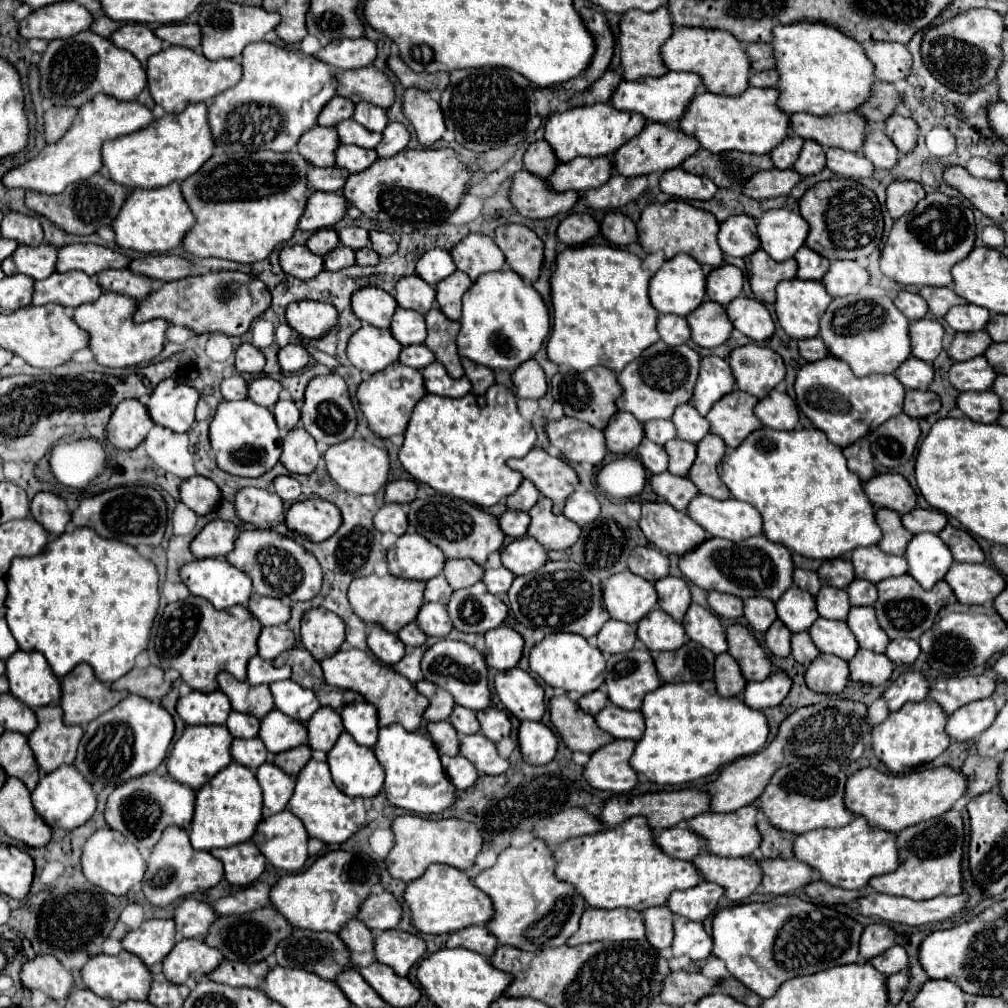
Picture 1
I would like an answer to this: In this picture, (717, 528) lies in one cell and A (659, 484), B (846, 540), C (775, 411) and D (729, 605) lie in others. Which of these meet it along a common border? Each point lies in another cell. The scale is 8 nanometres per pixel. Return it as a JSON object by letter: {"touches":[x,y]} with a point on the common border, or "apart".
{"A":{"touches":[691,500]},"B":{"touches":[751,506]},"C":"apart","D":"apart"}

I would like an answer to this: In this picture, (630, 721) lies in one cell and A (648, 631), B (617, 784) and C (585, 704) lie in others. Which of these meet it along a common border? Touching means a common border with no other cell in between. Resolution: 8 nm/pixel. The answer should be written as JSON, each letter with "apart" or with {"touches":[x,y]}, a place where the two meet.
{"A":"apart","B":{"touches":[626,738]},"C":{"touches":[602,708]}}

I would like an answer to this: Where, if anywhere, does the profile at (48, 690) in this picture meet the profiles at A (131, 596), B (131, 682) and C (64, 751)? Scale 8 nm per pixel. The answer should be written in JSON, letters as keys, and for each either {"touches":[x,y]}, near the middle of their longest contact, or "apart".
{"A":{"touches":[45,658]},"B":"apart","C":{"touches":[46,705]}}

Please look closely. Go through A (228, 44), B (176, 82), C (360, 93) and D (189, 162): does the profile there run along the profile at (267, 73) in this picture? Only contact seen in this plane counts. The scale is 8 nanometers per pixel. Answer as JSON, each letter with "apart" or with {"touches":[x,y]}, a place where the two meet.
{"A":{"touches":[247,45]},"B":{"touches":[233,85]},"C":{"touches":[335,83]},"D":{"touches":[210,128]}}

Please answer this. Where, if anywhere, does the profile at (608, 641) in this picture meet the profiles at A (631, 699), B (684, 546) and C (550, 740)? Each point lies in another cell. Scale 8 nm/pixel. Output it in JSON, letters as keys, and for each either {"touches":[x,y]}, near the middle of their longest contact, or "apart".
{"A":{"touches":[622,652]},"B":"apart","C":"apart"}

